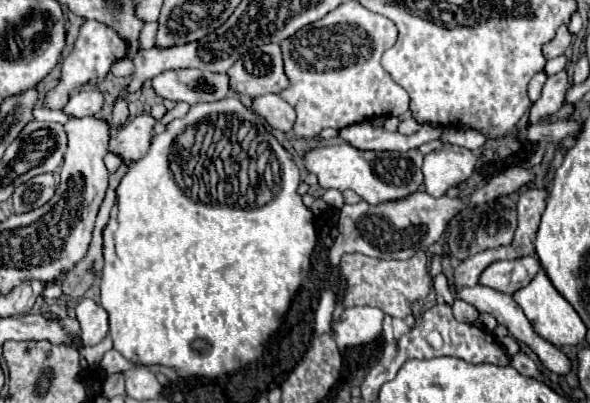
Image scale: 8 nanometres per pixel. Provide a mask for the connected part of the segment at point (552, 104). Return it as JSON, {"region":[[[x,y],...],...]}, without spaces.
{"region":[[[560,71],[556,75],[550,75],[546,79],[546,85],[542,89],[540,99],[532,105],[530,123],[540,123],[542,117],[554,115],[562,107],[566,91],[568,91],[568,73]]]}

